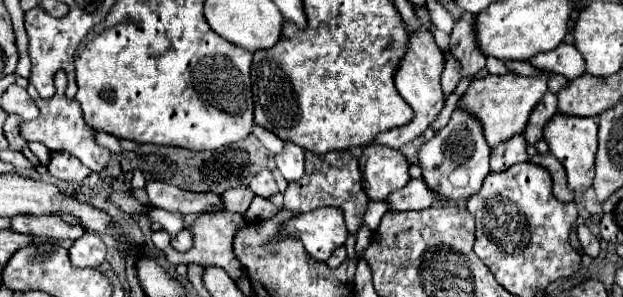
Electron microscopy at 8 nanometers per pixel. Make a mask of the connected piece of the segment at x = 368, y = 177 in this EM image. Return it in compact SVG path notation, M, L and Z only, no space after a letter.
M369 144L359 158L363 192L369 200L385 200L387 194L403 188L409 180L409 162L399 150Z

